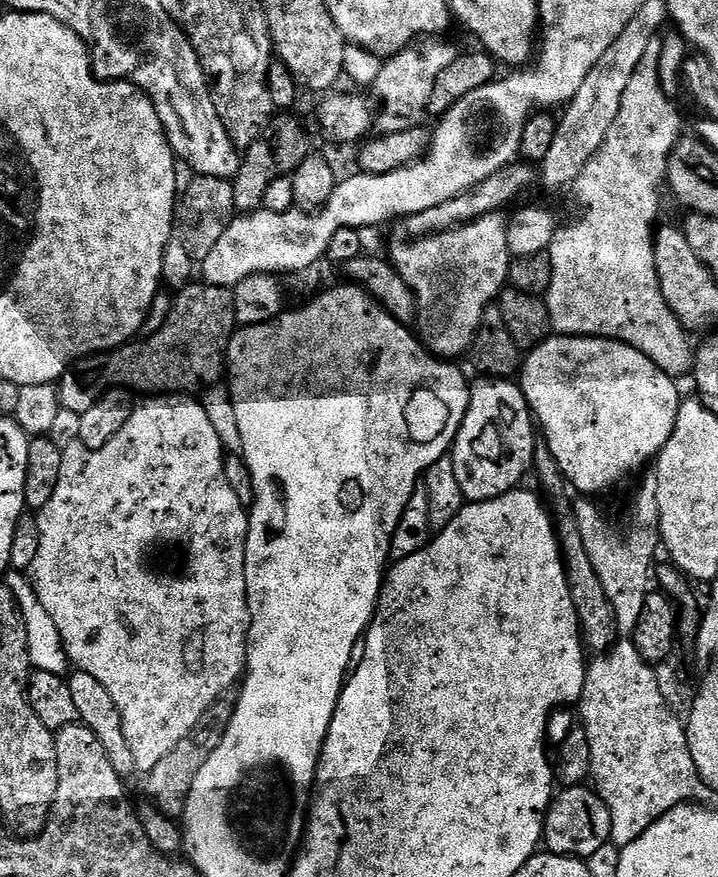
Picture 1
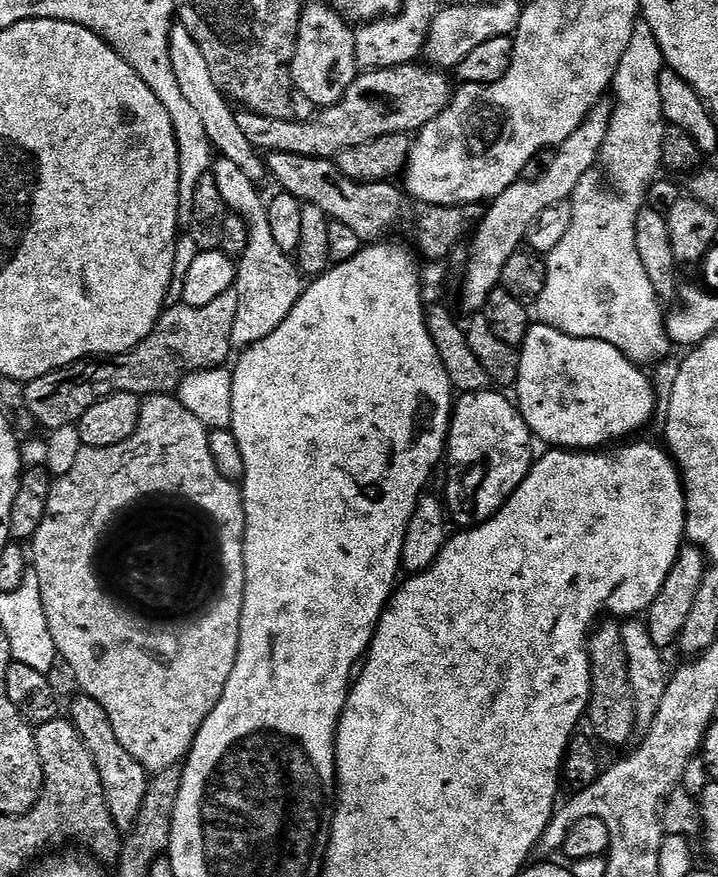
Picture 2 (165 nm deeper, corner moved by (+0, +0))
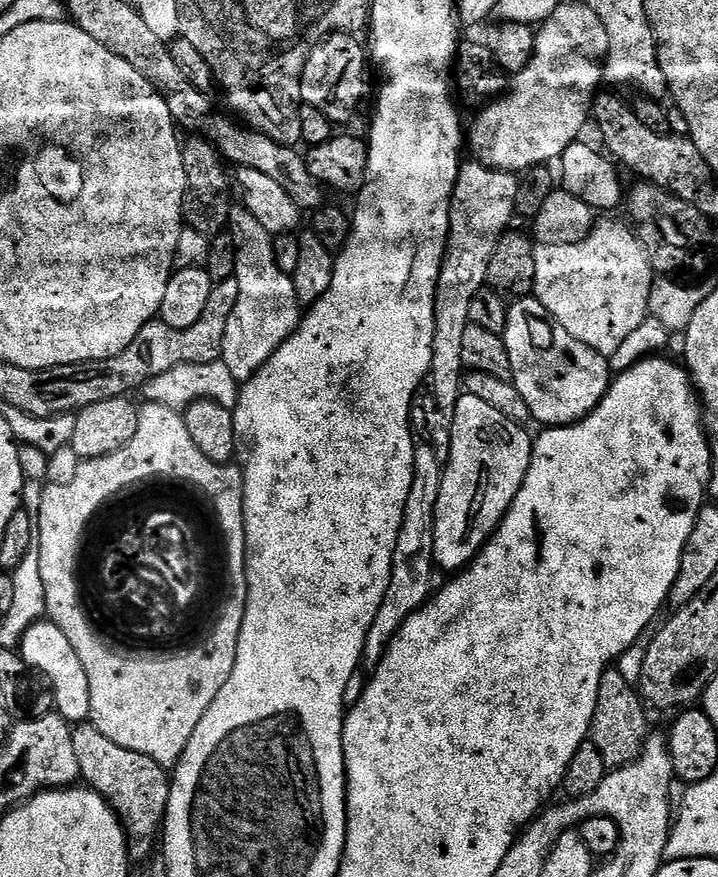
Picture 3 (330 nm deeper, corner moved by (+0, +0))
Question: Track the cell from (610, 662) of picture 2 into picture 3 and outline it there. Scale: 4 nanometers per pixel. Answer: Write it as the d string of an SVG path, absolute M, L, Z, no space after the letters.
M617 670L604 673L598 686L598 706L594 710L590 742L598 746L598 754L602 754L604 765L609 769L624 768L640 757L644 742L650 735L648 716L644 713L645 701L639 691L630 682L622 678Z

